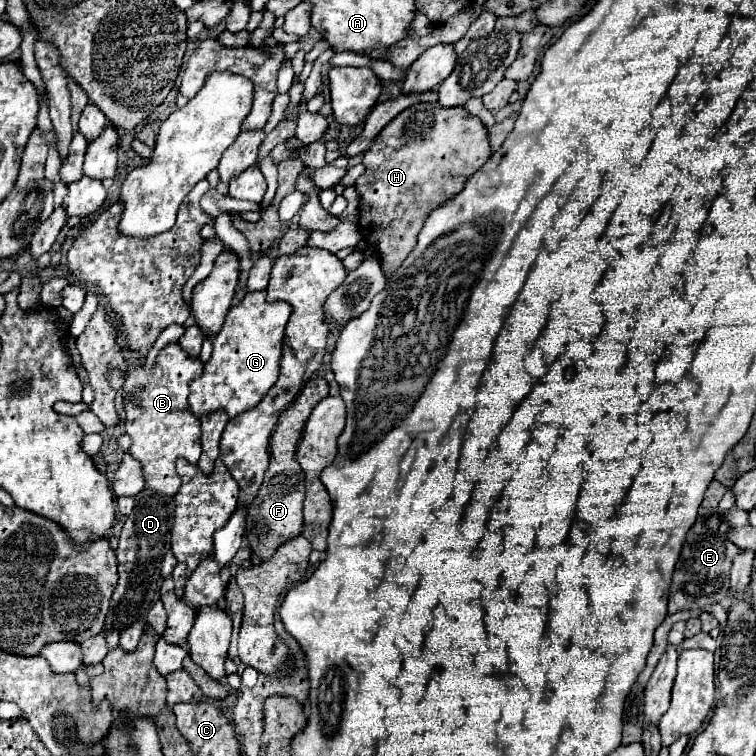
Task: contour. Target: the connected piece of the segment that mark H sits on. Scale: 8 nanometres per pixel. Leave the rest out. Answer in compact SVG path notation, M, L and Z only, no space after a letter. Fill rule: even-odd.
M419 103L399 113L371 141L363 153L365 173L357 179L359 233L379 257L385 277L391 277L413 251L417 229L433 205L453 197L463 183L491 157L487 129L463 107L441 109L437 103Z

